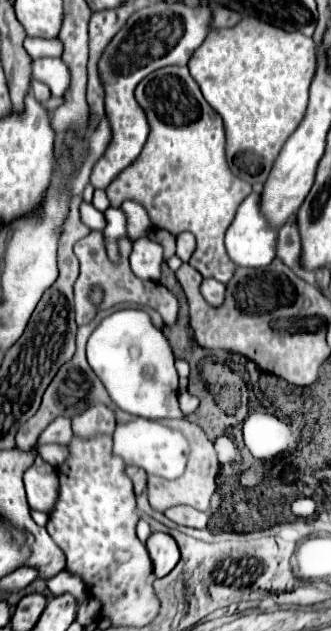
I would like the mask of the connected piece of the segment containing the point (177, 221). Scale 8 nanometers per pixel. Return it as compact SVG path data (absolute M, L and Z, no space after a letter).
M162 67L152 71L138 83L136 101L146 113L150 133L136 161L118 173L104 189L110 207L120 207L122 201L132 199L148 211L156 229L166 229L172 235L182 231L194 233L196 251L190 257L190 265L196 267L202 277L228 283L236 265L224 249L224 233L252 187L228 169L220 115L206 103L186 67Z

